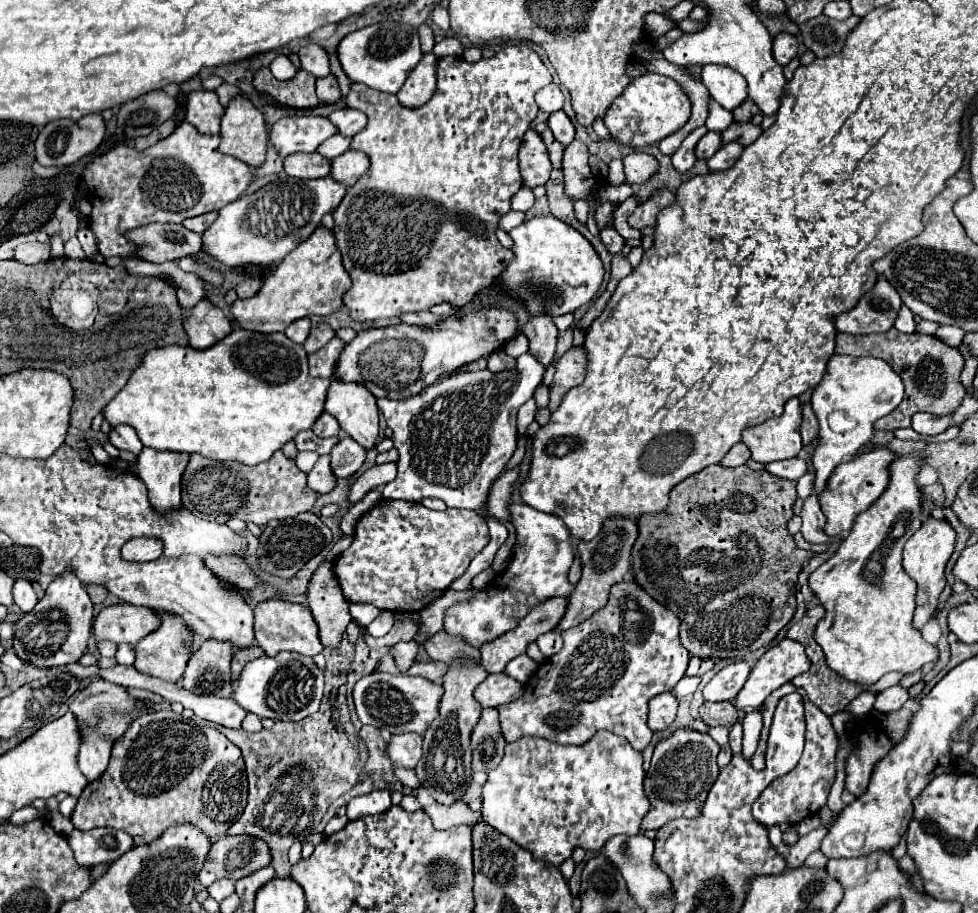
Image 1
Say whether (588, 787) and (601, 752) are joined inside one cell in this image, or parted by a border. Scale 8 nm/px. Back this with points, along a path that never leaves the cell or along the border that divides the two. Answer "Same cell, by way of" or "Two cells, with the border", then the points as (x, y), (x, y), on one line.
Same cell, by way of (602, 770)

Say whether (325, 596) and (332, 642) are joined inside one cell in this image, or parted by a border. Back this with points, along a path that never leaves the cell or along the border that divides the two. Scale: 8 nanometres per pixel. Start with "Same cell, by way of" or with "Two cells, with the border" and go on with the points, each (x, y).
Same cell, by way of (324, 617)

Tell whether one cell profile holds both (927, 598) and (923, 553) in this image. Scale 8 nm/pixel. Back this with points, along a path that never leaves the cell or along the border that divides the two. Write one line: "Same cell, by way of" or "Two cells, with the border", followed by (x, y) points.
Same cell, by way of (924, 576)

